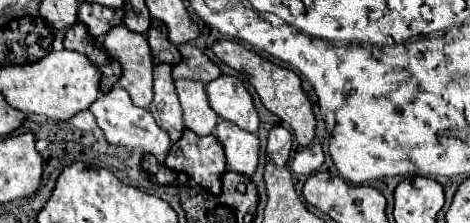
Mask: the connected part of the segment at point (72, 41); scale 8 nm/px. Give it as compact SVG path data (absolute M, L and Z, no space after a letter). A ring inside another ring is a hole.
M75 23L73 27L69 27L65 35L65 49L87 55L89 51L93 51L93 47L97 47L97 41L87 33L87 27L83 23Z

